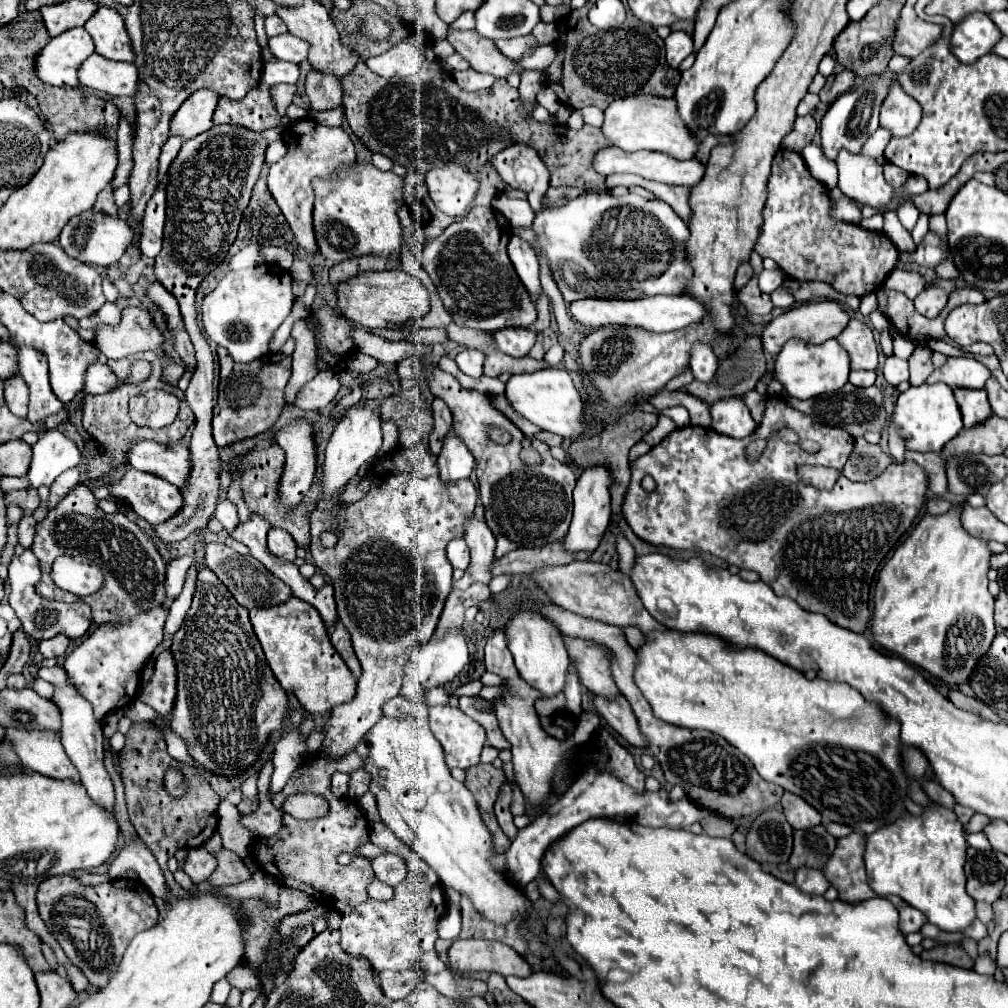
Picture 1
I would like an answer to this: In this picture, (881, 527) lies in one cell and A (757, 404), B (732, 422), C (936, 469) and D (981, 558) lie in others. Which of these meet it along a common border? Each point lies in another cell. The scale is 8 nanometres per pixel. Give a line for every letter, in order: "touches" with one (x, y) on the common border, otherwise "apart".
A: touches (765, 409)
B: touches (731, 436)
C: touches (924, 470)
D: touches (875, 580)

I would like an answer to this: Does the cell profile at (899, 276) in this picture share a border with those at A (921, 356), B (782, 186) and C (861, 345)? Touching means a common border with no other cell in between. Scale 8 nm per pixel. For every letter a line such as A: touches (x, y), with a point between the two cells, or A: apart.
A: apart
B: touches (887, 276)
C: apart

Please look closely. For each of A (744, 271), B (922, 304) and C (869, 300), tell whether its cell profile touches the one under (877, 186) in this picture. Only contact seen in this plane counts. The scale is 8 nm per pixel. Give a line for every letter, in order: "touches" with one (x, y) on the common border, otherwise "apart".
A: apart
B: apart
C: apart

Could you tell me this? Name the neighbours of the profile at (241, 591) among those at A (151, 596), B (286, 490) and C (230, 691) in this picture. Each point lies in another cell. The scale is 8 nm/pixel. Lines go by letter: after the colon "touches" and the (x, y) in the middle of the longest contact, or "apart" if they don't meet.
A: apart
B: apart
C: touches (226, 587)

